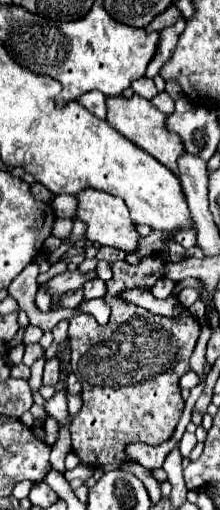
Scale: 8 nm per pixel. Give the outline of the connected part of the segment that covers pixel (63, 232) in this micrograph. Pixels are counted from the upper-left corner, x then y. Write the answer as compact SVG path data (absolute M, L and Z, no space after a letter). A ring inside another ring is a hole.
M56 219L54 227L52 227L52 235L54 237L64 239L64 237L70 235L70 231L72 231L72 219Z

